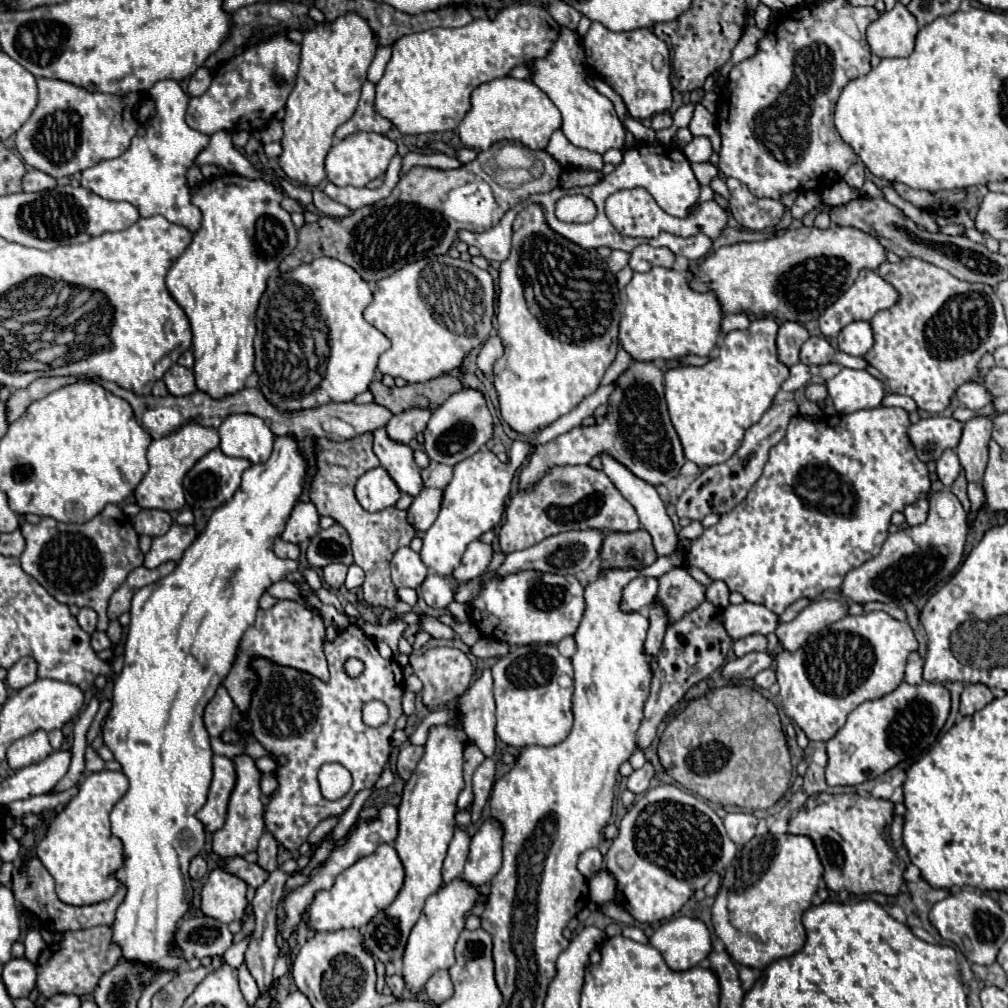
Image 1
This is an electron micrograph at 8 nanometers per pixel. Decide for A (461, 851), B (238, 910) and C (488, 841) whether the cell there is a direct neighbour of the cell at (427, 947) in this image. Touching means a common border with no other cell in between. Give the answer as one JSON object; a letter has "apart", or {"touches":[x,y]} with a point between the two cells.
{"A":{"touches":[452,879]},"B":"apart","C":{"touches":[469,883]}}

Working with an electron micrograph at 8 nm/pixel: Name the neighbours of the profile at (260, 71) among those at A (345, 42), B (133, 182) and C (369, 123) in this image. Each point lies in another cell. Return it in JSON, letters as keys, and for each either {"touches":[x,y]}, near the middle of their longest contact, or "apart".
{"A":{"touches":[296,76]},"B":{"touches":[189,125]},"C":"apart"}

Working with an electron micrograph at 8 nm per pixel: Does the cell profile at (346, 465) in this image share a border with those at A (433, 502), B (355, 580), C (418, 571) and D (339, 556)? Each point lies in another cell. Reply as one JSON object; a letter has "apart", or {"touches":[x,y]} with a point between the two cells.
{"A":{"touches":[410,523]},"B":{"touches":[363,571]},"C":{"touches":[390,566]},"D":{"touches":[349,539]}}

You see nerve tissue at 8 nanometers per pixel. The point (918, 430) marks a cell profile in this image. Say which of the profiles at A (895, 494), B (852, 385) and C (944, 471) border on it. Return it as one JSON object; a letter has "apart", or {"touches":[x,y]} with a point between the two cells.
{"A":{"touches":[913,446]},"B":"apart","C":{"touches":[944,451]}}

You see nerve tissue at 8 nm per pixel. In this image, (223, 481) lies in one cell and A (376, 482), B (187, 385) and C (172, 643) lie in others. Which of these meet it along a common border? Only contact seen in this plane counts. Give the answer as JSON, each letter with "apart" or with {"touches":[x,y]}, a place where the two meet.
{"A":"apart","B":"apart","C":{"touches":[223,503]}}

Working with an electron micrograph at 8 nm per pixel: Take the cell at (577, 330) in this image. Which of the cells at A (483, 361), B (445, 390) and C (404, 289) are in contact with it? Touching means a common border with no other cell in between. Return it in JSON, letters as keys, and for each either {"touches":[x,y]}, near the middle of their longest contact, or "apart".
{"A":{"touches":[501,354]},"B":"apart","C":{"touches":[495,309]}}

